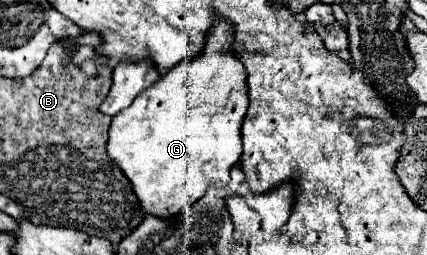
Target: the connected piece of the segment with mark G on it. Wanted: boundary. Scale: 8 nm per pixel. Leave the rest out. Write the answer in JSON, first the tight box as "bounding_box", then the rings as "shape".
{"bounding_box":[106,19,248,219],"shape":[[[214,19],[214,27],[206,37],[206,49],[200,57],[178,63],[170,73],[148,87],[148,91],[142,91],[130,107],[112,117],[106,153],[132,183],[132,191],[144,213],[168,219],[186,211],[210,187],[226,187],[230,181],[230,169],[242,155],[240,123],[248,111],[246,71],[244,65],[230,53],[230,39],[232,25],[222,19]]]}

